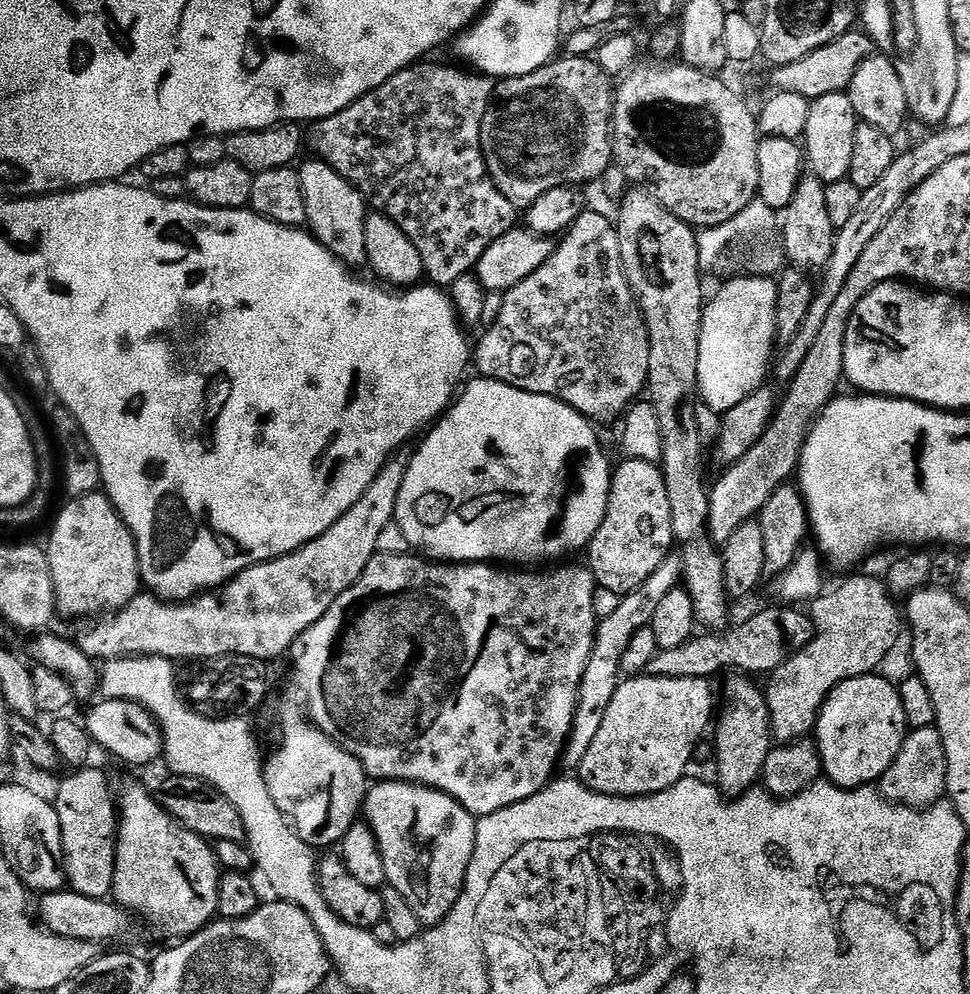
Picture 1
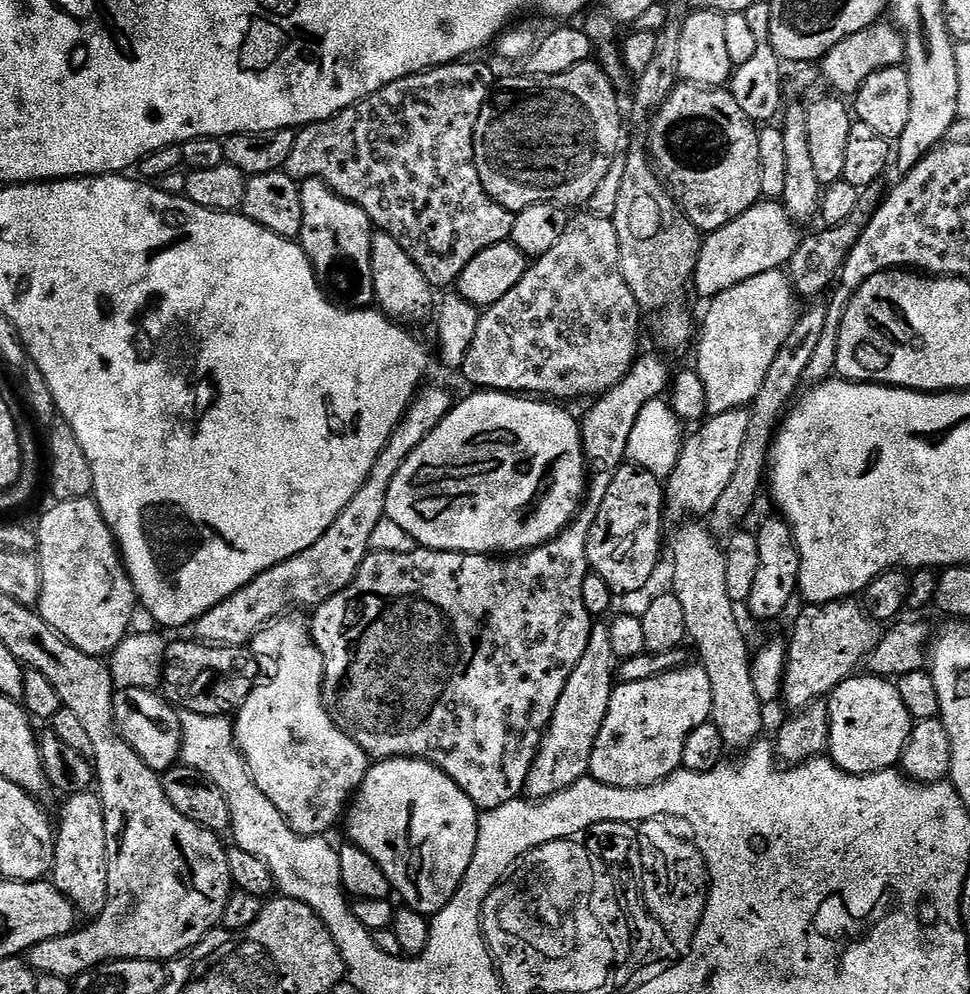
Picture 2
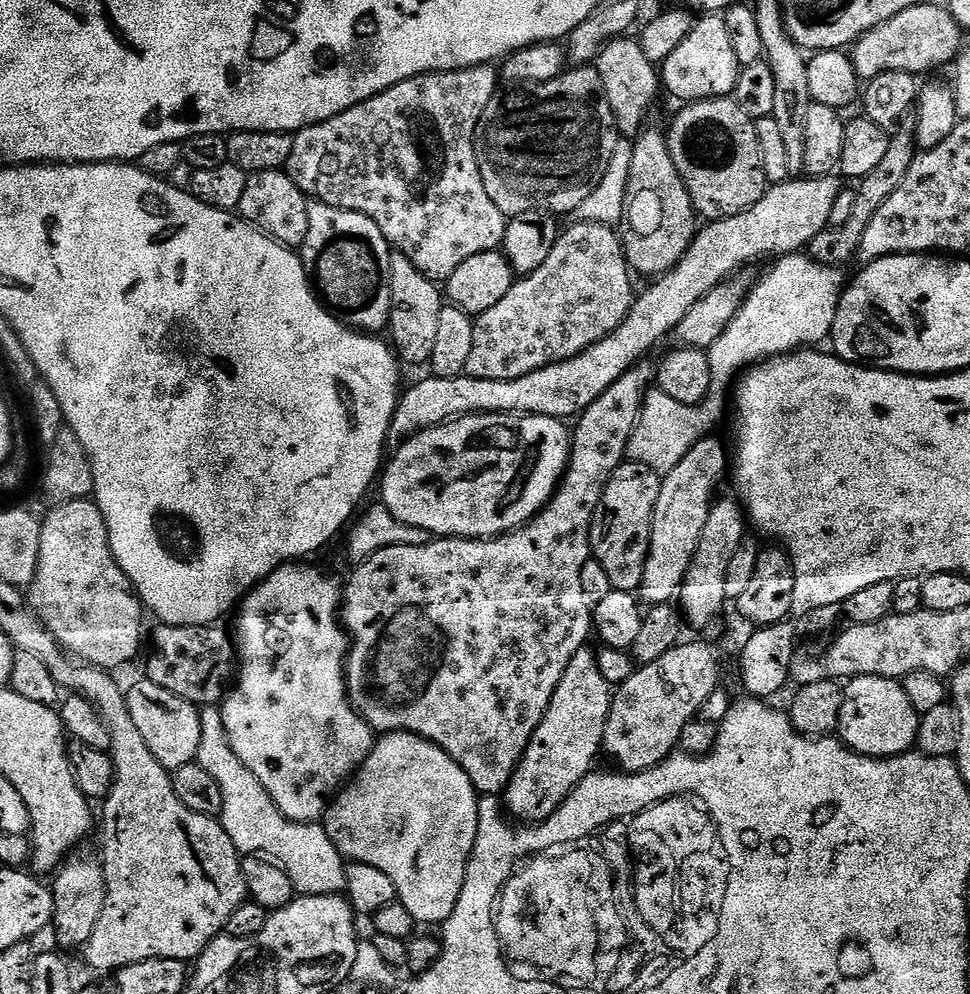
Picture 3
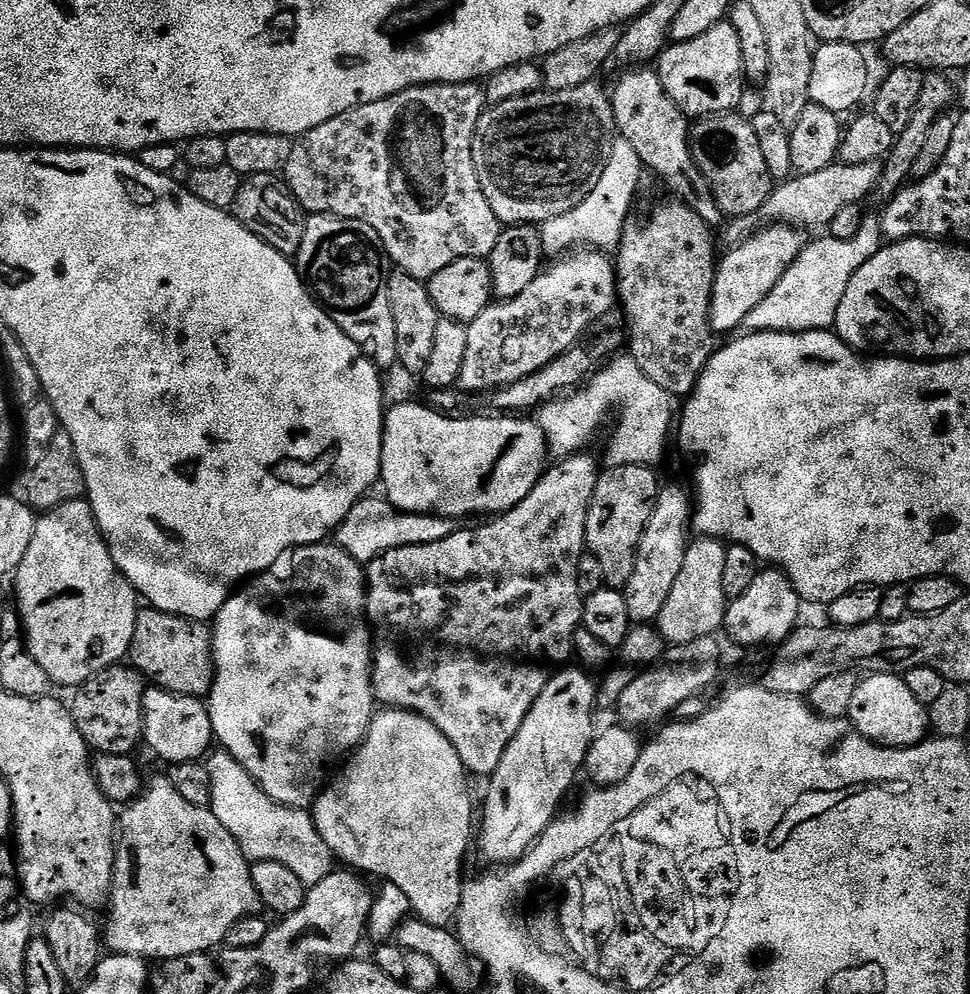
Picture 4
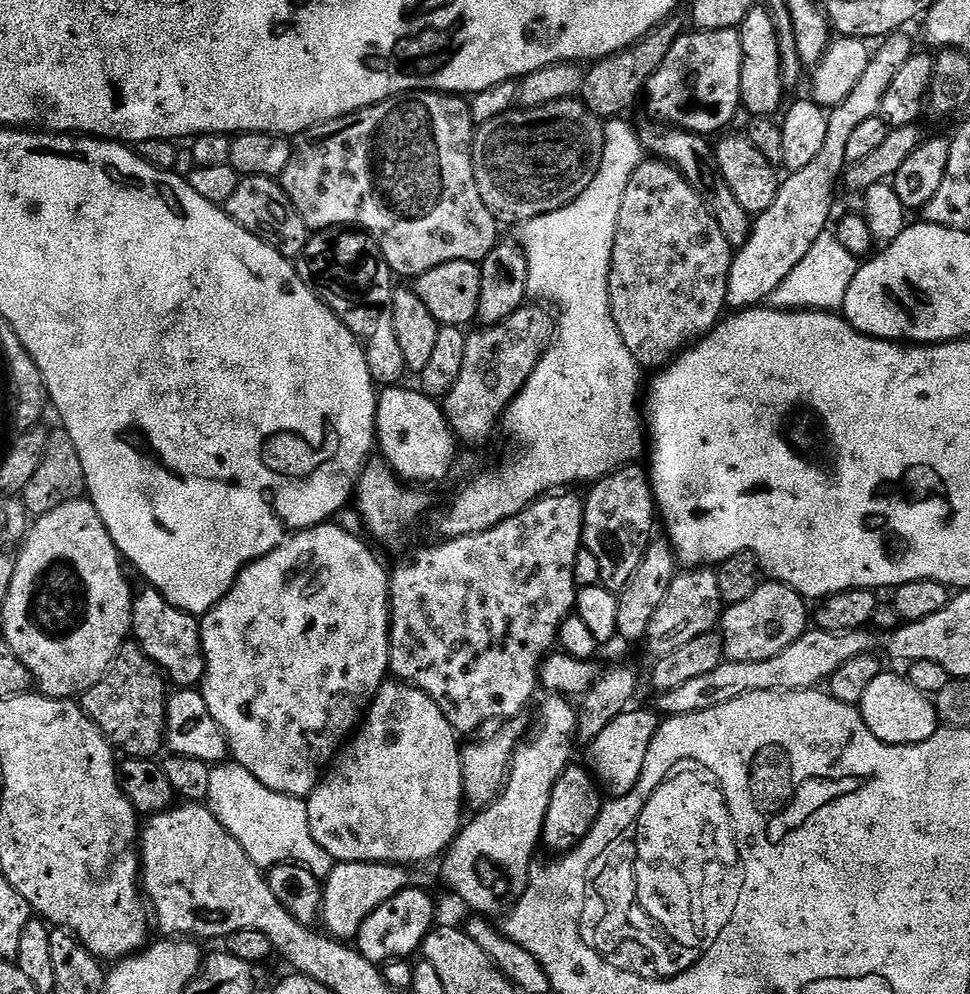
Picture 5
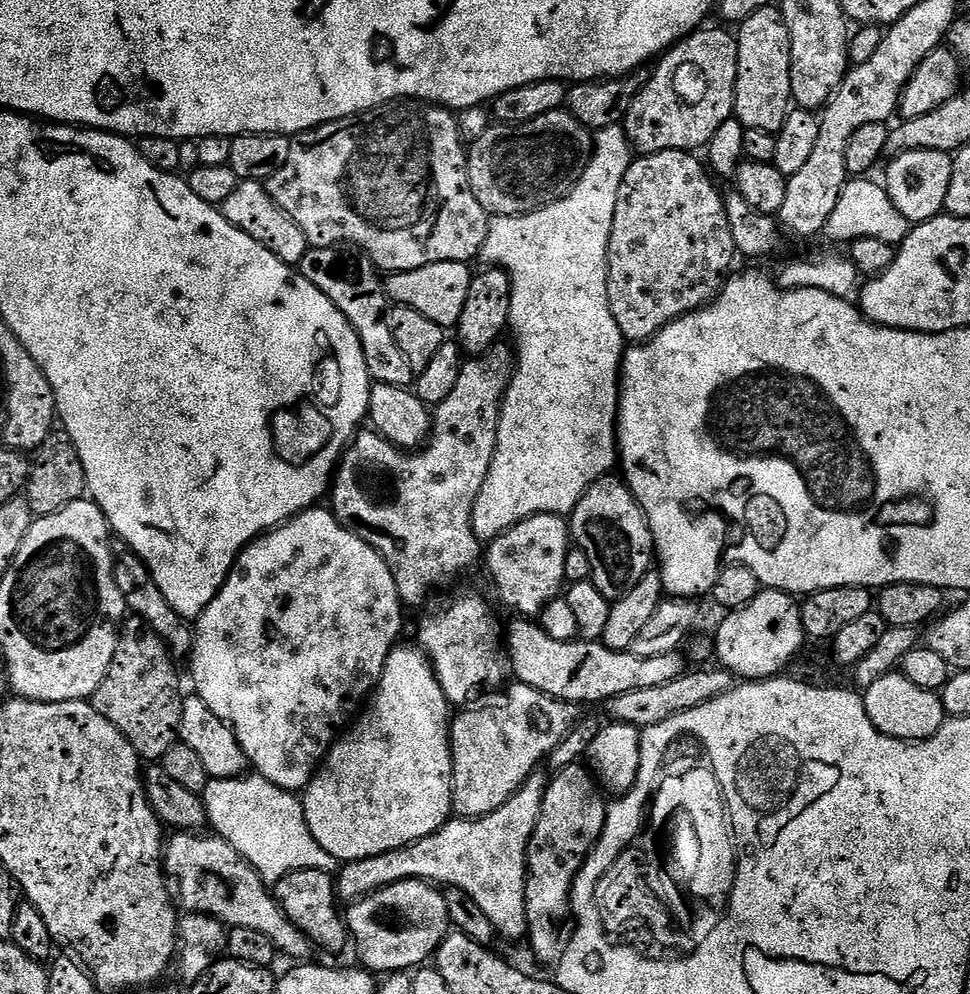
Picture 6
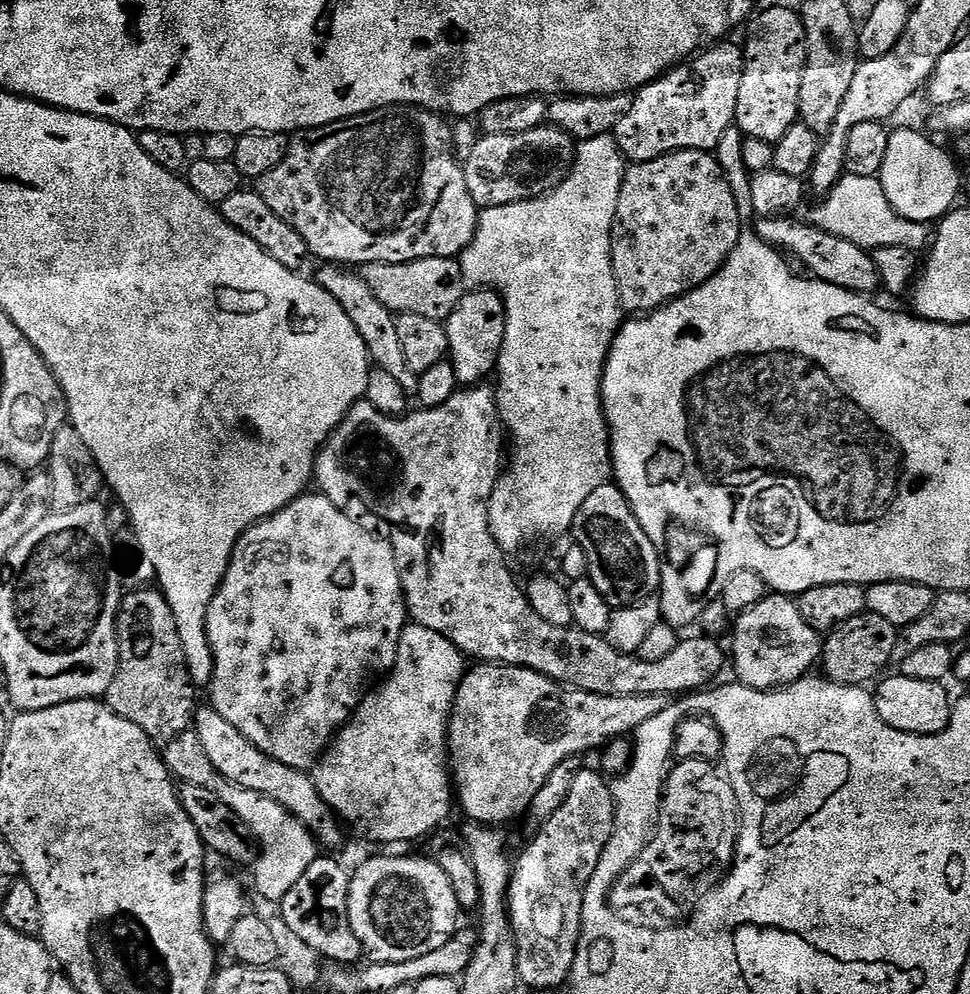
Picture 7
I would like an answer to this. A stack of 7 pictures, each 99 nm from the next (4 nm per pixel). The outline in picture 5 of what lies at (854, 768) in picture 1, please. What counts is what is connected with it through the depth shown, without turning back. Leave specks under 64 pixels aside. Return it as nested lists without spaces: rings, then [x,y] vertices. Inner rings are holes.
[[[888,670],[881,671],[880,676],[870,682],[870,687],[866,689],[866,694],[862,694],[858,707],[866,726],[870,726],[870,734],[887,744],[921,744],[934,735],[938,727],[935,703],[923,692],[919,692],[903,675],[895,676]]]

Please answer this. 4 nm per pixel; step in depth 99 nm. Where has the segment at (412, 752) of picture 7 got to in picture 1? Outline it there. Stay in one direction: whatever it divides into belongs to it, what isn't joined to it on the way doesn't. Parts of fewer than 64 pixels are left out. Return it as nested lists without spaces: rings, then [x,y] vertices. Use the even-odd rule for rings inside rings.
[[[381,780],[373,783],[369,787],[368,797],[364,800],[362,812],[366,817],[368,825],[372,827],[372,833],[375,834],[378,846],[382,850],[382,862],[386,862],[386,878],[388,879],[388,884],[394,890],[398,890],[398,894],[402,894],[402,898],[406,898],[406,902],[410,902],[414,914],[418,914],[421,925],[433,926],[442,923],[446,916],[450,914],[450,910],[454,904],[458,902],[460,891],[464,885],[466,870],[470,866],[470,858],[474,854],[477,817],[471,816],[457,800],[450,798],[445,792],[439,792],[436,788],[426,788],[422,784],[407,784],[404,780]]]

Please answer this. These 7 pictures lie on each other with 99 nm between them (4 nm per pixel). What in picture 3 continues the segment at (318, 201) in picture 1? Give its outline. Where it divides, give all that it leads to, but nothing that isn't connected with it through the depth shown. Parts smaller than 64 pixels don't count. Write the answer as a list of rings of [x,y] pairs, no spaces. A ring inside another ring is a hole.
[[[315,202],[309,203],[310,230],[306,230],[306,242],[298,249],[298,255],[304,261],[309,281],[325,308],[347,328],[365,334],[383,333],[388,326],[390,310],[390,258],[393,249],[387,238],[378,230],[378,226],[366,214],[350,210],[338,210]]]

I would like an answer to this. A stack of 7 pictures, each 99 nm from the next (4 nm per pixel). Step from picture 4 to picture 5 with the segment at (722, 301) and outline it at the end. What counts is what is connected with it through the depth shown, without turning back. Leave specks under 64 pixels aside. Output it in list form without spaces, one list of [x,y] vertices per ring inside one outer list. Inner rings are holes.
[[[893,34],[879,41],[880,49],[872,52],[858,86],[846,94],[837,108],[828,112],[826,142],[822,142],[822,150],[818,150],[814,162],[809,162],[803,170],[788,172],[780,181],[774,202],[770,202],[768,209],[755,217],[748,241],[732,258],[726,290],[729,309],[743,310],[763,305],[772,297],[774,290],[782,286],[782,278],[786,278],[786,274],[790,274],[790,270],[794,270],[794,266],[810,254],[810,246],[814,246],[818,237],[825,235],[827,228],[824,227],[828,219],[829,224],[833,219],[832,195],[846,171],[846,142],[861,122],[880,114],[882,94],[886,94],[898,70],[902,70],[902,66],[906,66],[908,59],[914,55],[912,40],[904,35],[908,34]]]

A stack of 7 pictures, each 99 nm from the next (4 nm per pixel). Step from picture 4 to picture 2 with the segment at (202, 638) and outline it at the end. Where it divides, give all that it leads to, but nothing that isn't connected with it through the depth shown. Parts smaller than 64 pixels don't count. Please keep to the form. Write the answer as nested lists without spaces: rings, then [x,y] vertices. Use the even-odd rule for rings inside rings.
[[[199,639],[176,640],[164,654],[162,692],[184,712],[203,716],[231,717],[240,711],[260,677],[256,657],[247,647],[225,648],[222,644],[205,644]]]

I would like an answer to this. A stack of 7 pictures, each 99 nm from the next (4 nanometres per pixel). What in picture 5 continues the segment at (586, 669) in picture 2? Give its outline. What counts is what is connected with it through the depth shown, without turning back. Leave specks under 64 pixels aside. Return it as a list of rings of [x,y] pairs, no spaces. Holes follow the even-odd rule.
[[[555,694],[543,697],[545,700],[540,704],[540,717],[536,725],[531,725],[530,731],[521,739],[512,753],[512,763],[508,769],[508,778],[504,781],[504,788],[500,791],[500,797],[489,804],[487,808],[477,811],[472,821],[465,823],[460,833],[453,840],[448,851],[439,861],[440,872],[448,883],[448,888],[456,892],[456,896],[464,904],[469,904],[473,913],[485,918],[507,913],[516,903],[528,882],[528,870],[537,855],[544,835],[544,819],[546,810],[550,806],[550,794],[554,790],[554,782],[573,763],[572,740],[576,735],[576,708],[571,699]]]

